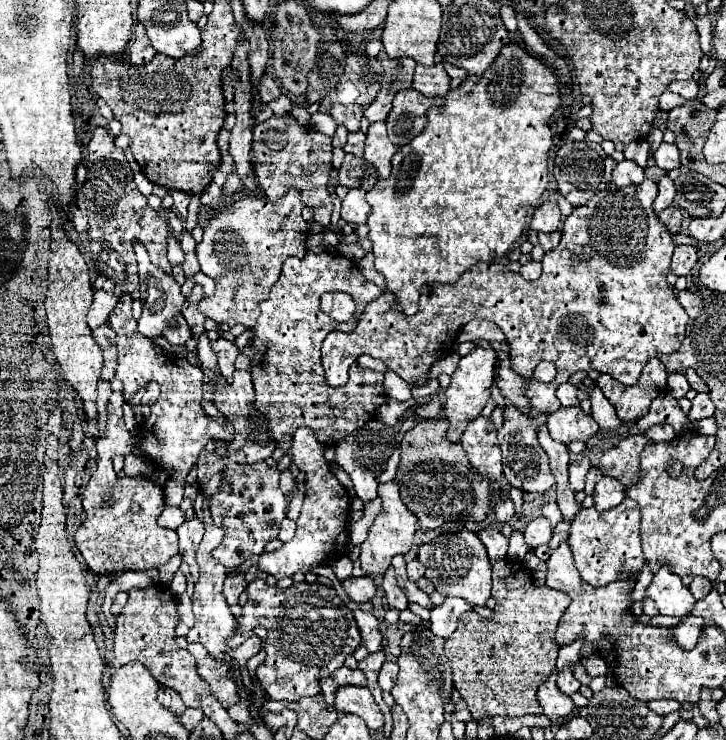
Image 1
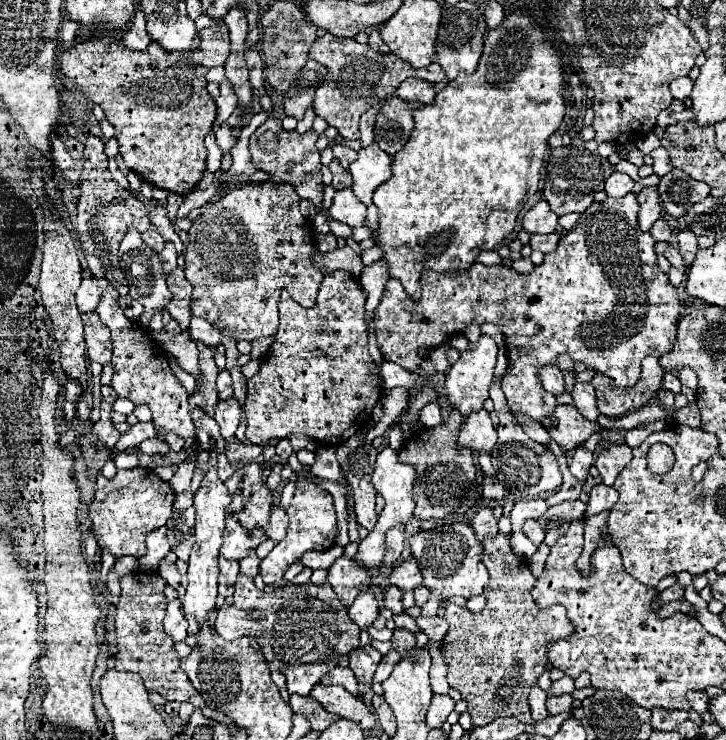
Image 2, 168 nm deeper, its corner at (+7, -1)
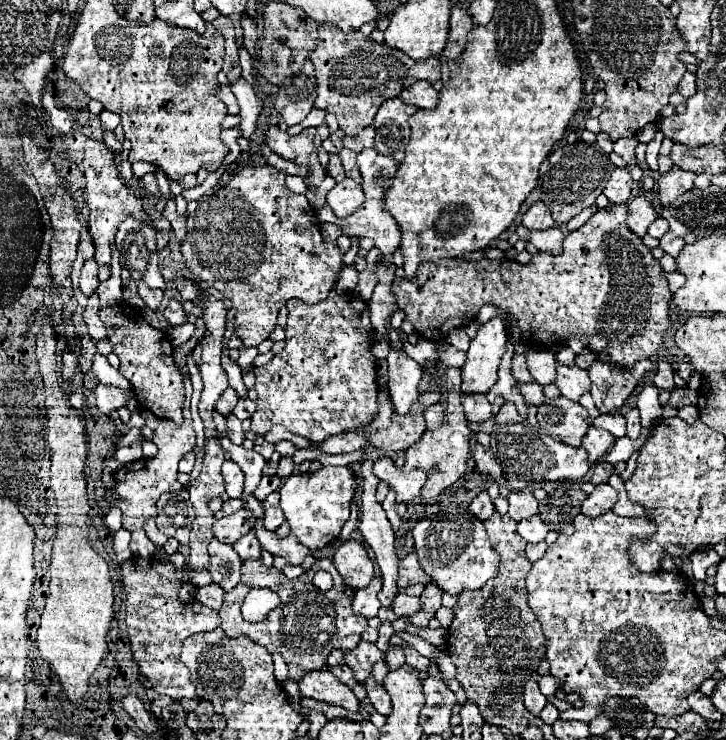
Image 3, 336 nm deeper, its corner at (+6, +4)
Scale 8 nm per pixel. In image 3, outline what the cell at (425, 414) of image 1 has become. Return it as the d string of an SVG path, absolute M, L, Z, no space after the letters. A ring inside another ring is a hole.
M433 404L433 406L427 406L425 412L423 412L423 418L427 422L427 428L433 430L437 426L443 424L443 418L445 418L445 408L443 404Z

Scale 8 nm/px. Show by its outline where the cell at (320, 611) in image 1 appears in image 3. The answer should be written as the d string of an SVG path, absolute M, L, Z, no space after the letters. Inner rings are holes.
M319 558L307 572L303 572L297 580L285 578L283 572L279 572L275 566L267 568L261 560L245 560L241 566L241 580L239 584L225 594L223 606L219 608L221 614L221 628L227 636L241 636L247 634L253 642L265 646L271 654L279 652L283 654L287 666L289 666L289 676L299 680L303 674L321 670L327 664L327 656L333 650L349 650L355 648L361 640L363 630L367 628L367 618L353 614L351 610L351 600L345 596L345 584L343 578L339 576L337 568L333 566L331 558ZM315 570L327 570L333 576L335 586L329 592L321 592L313 586L313 574ZM253 588L269 588L281 596L279 608L271 610L263 622L251 624L245 622L241 616L239 606L243 604L245 596Z

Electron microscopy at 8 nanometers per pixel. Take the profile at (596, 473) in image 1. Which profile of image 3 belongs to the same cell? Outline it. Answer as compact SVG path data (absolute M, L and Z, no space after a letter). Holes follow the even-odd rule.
M599 460L595 466L593 466L593 478L591 482L597 486L597 484L603 484L603 482L609 482L609 476L613 474L613 466L605 460Z

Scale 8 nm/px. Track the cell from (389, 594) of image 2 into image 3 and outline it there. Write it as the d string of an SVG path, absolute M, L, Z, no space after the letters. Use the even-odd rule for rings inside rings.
M399 592L397 596L395 596L395 600L393 600L393 612L395 612L395 616L403 616L403 618L409 618L411 614L415 614L415 612L419 612L421 610L421 602L419 602L419 598L413 598L413 596L407 596L407 594L403 594L403 592Z

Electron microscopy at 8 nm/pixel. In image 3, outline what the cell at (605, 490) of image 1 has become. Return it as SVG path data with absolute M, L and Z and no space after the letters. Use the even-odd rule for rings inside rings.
M599 484L581 504L581 512L589 518L597 518L609 512L615 504L617 504L617 492L609 484Z

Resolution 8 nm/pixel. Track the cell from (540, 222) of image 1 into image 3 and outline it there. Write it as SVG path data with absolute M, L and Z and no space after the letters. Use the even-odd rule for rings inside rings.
M535 202L523 214L523 222L521 224L525 228L529 228L529 230L549 230L549 228L555 226L555 220L551 218L551 212L543 202Z

